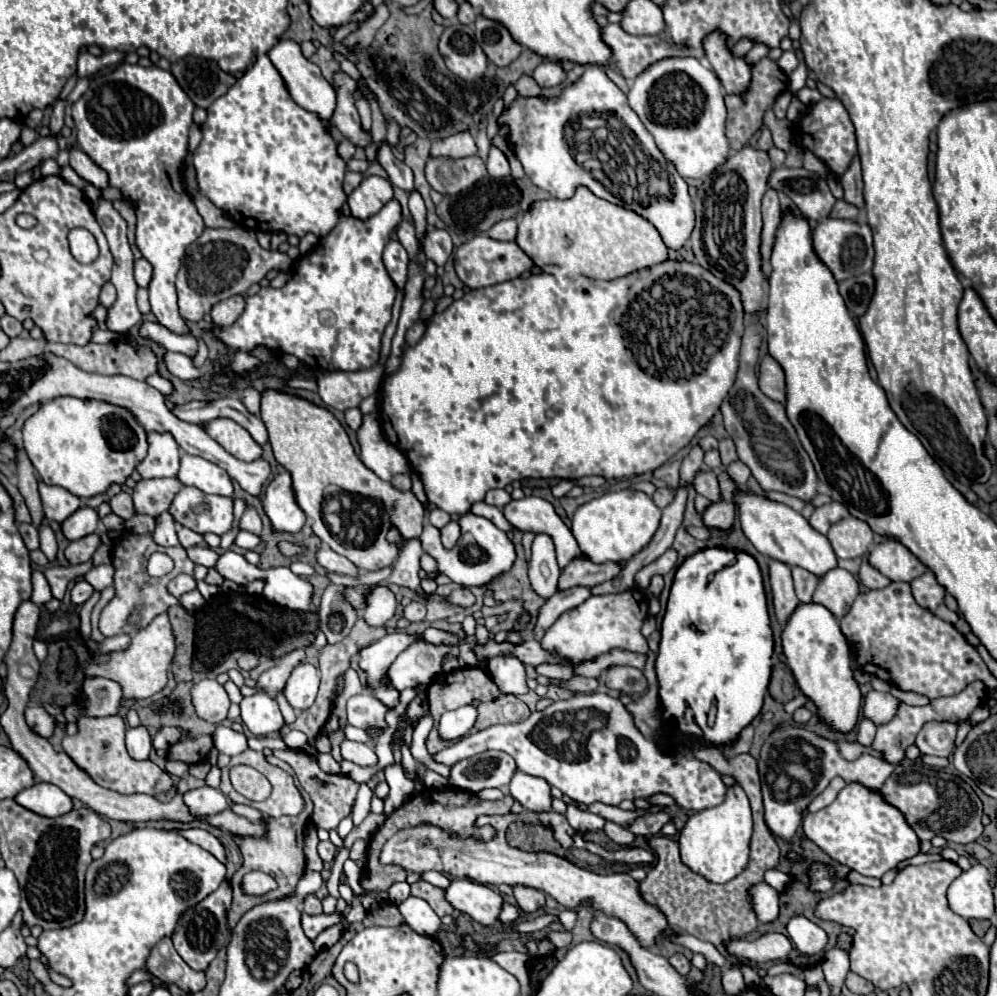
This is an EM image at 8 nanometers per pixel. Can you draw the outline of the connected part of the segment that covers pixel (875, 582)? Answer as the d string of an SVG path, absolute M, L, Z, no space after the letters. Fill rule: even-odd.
M867 558L861 560L861 570L859 570L859 580L869 588L869 590L877 590L877 588L885 588L891 580L887 576L883 576L877 568L873 568L869 564Z

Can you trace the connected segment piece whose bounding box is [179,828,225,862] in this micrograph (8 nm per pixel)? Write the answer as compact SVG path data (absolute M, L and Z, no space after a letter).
M191 828L191 830L181 830L179 834L181 834L181 836L185 836L189 842L193 842L193 844L201 846L203 850L211 852L219 862L225 862L225 848L223 848L223 846L221 846L221 842L219 842L213 834L209 834L207 830Z

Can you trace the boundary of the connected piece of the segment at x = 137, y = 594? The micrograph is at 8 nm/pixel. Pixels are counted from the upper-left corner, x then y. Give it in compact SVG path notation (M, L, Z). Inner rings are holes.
M125 534L123 538L119 538L119 542L115 544L115 550L113 550L113 566L115 566L117 594L101 610L101 616L99 616L99 632L105 638L117 636L117 634L135 634L135 632L143 630L145 626L149 626L155 616L159 616L161 612L167 612L171 606L179 604L179 598L169 594L167 584L181 572L193 574L193 568L195 568L193 562L187 558L185 548L181 548L181 546L179 548L161 548L151 540L151 536L137 536L137 534ZM155 552L165 552L175 562L175 568L167 576L151 578L145 572L145 564L149 560L149 556Z

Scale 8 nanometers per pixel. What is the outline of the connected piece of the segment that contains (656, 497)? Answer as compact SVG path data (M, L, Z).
M657 488L655 494L653 494L653 502L659 506L659 508L665 508L673 502L675 498L675 492L671 488Z

